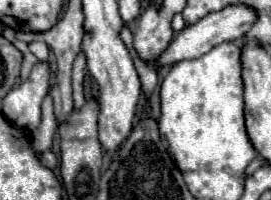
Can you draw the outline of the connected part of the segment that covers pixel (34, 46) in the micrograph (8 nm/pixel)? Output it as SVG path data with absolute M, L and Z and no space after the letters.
M34 41L28 44L29 50L36 56L38 61L47 61L49 48L46 43Z

